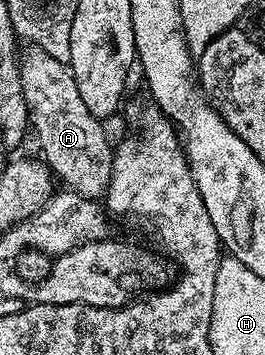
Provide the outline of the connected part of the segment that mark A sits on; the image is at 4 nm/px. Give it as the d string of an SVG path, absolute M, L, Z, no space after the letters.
M33 46L28 50L26 55L20 57L19 73L22 80L22 93L25 94L28 123L34 136L35 134L37 136L44 163L61 182L63 180L66 183L64 185L70 191L75 191L87 199L100 199L110 187L114 156L114 147L110 144L103 128L104 123L86 109L68 63L52 58L41 48Z

